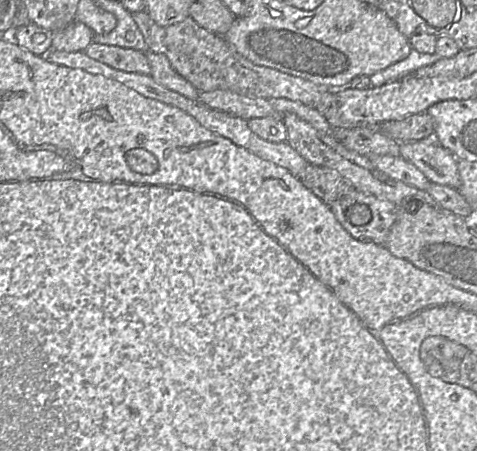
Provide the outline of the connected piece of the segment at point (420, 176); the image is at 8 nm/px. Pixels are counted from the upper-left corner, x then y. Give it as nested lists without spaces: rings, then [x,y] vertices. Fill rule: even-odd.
[[[378,156],[369,158],[375,167],[394,180],[399,180],[415,188],[427,191],[431,181],[412,163],[401,156]]]

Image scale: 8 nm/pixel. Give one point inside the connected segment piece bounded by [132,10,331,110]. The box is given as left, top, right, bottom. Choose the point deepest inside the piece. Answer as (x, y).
(205, 59)

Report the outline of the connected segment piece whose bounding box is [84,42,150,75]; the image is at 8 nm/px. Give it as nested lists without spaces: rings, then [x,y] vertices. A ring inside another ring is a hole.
[[[92,42],[85,50],[90,58],[124,72],[150,75],[146,52]]]

